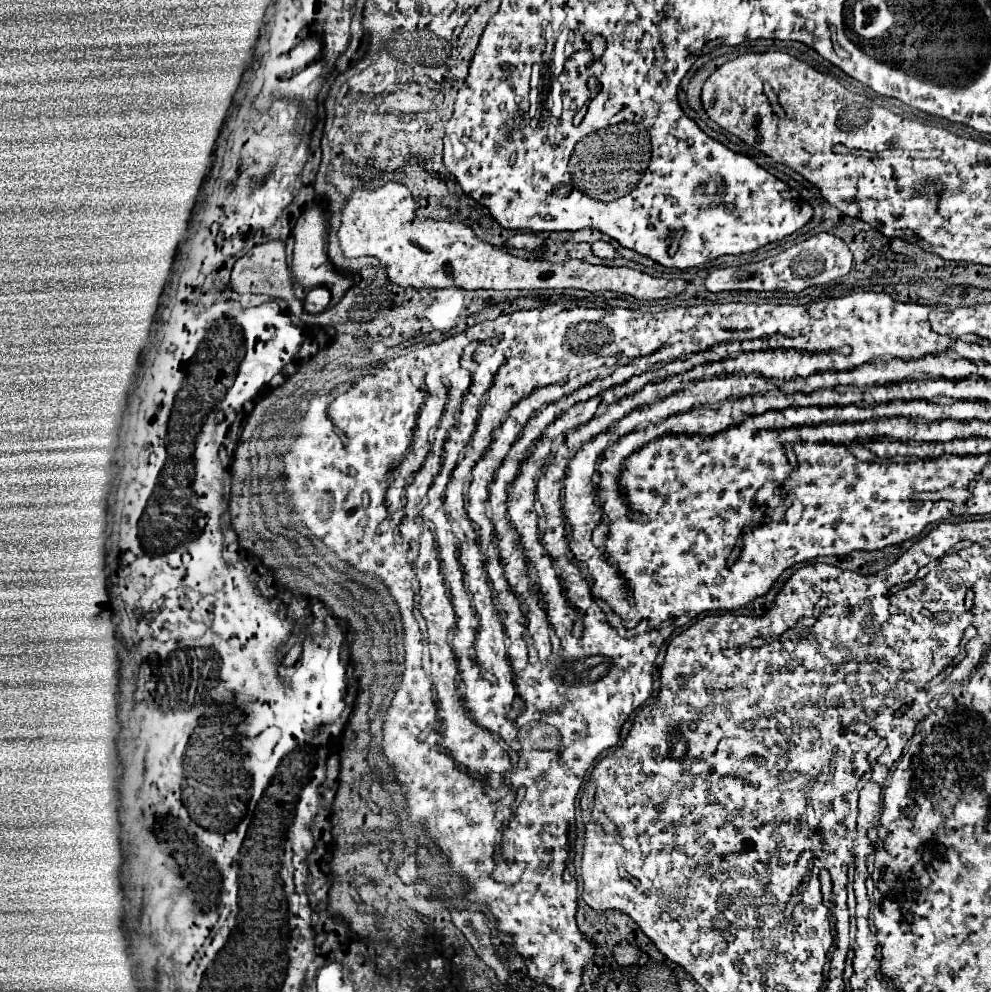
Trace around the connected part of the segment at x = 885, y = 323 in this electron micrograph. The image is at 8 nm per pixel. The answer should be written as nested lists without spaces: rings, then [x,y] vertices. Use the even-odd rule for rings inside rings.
[[[852,293],[846,297],[830,299],[824,317],[816,327],[812,327],[812,339],[808,333],[800,337],[800,351],[820,353],[820,343],[828,343],[824,351],[840,351],[842,347],[854,347],[862,343],[880,345],[884,355],[898,359],[920,359],[926,355],[936,355],[938,349],[938,333],[932,331],[928,323],[932,307],[916,305],[916,303],[898,303],[888,293]]]

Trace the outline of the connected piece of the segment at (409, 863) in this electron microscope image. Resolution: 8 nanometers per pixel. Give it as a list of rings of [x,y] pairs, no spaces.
[[[412,851],[406,859],[404,859],[404,863],[402,863],[402,867],[398,869],[398,877],[404,881],[404,883],[414,883],[414,881],[420,881],[420,877],[418,877],[418,865],[416,865],[415,859],[415,851]]]

